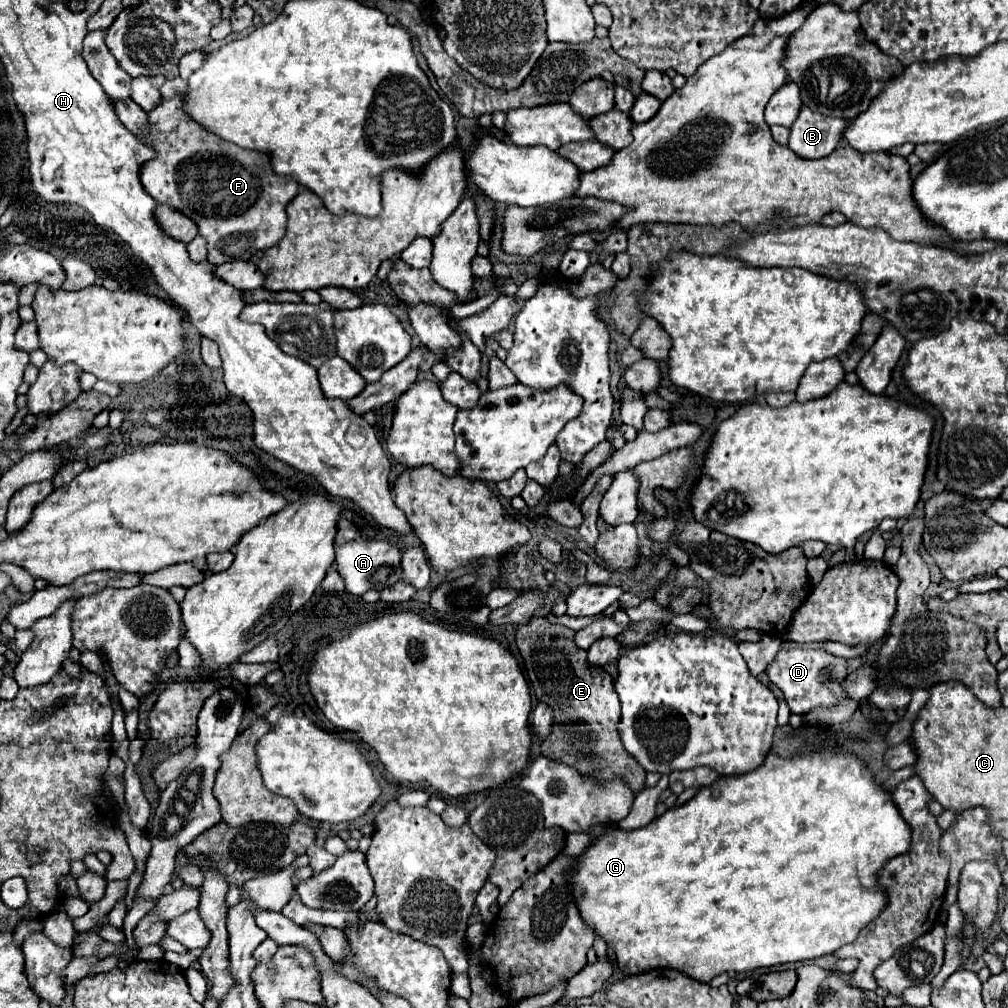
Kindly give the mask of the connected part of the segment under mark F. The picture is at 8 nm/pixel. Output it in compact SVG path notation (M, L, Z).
M180 77L166 81L160 87L162 103L148 113L150 135L140 139L156 149L158 157L144 163L140 171L140 181L150 197L158 203L168 203L178 209L186 217L194 219L200 235L208 241L208 261L214 265L222 265L234 259L250 259L256 251L266 249L268 245L276 245L276 241L284 239L286 233L286 205L298 193L298 181L286 175L274 173L270 159L266 153L242 149L234 143L228 143L216 137L210 129L204 129L200 123L192 121L188 113L184 113L184 97L188 93L188 83Z

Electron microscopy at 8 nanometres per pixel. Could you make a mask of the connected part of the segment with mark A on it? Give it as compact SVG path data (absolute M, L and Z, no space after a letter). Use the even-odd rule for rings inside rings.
M356 539L356 541L336 547L338 573L344 577L346 591L350 591L352 595L358 595L358 597L362 597L362 593L366 593L368 589L384 589L384 587L390 587L396 581L400 581L400 573L402 573L400 557L402 557L402 551L388 541Z

